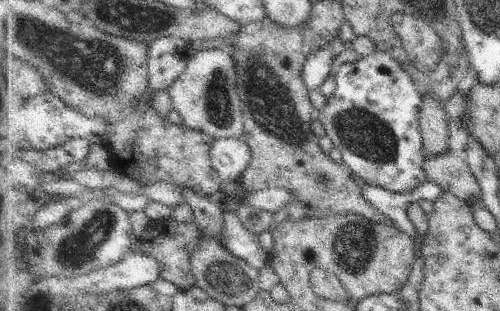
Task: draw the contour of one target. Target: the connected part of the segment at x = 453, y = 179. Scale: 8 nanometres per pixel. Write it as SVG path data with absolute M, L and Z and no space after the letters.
M452 152L438 158L424 159L425 179L437 183L443 191L448 191L464 202L474 202L482 206L481 190L470 166Z

